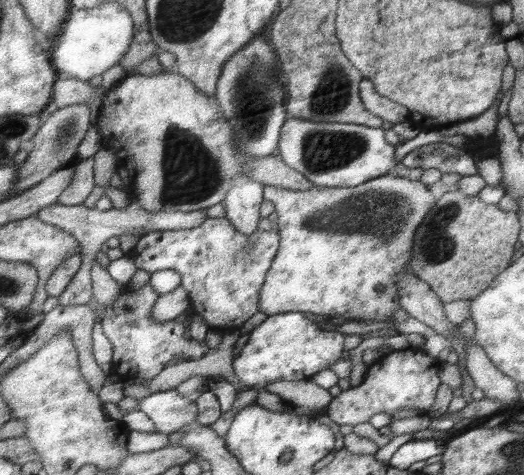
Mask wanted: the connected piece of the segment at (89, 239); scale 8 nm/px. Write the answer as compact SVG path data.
M133 202L131 206L127 206L125 210L109 210L109 212L101 212L97 208L87 208L87 206L65 206L65 204L55 204L55 206L47 206L47 210L37 214L39 220L57 226L61 232L73 234L77 238L77 242L83 246L83 268L77 272L77 276L71 280L71 284L67 286L67 290L59 296L59 306L89 306L91 300L95 298L95 282L93 282L93 262L99 250L103 250L103 246L107 244L109 238L113 236L121 236L121 234L135 234L139 230L147 230L147 232L165 232L165 230L195 230L197 226L203 226L207 222L207 210L199 210L199 212L163 212L163 214L147 214L145 210L139 208L137 202Z

